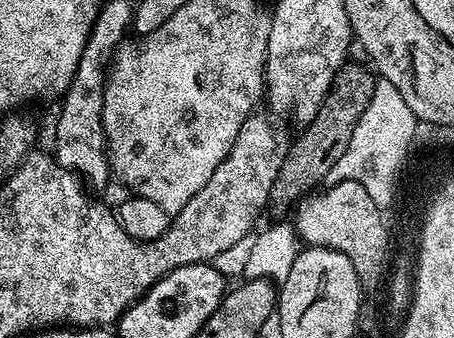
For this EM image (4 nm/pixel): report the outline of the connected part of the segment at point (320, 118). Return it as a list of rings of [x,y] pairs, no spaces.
[[[344,63],[339,69],[319,112],[300,131],[303,133],[296,140],[294,137],[293,143],[288,147],[285,162],[277,174],[277,182],[273,182],[270,199],[272,205],[276,204],[279,208],[289,207],[288,209],[297,205],[312,189],[324,183],[334,162],[348,149],[353,128],[373,98],[377,79],[376,73],[370,67],[362,68],[359,64],[351,63]]]

